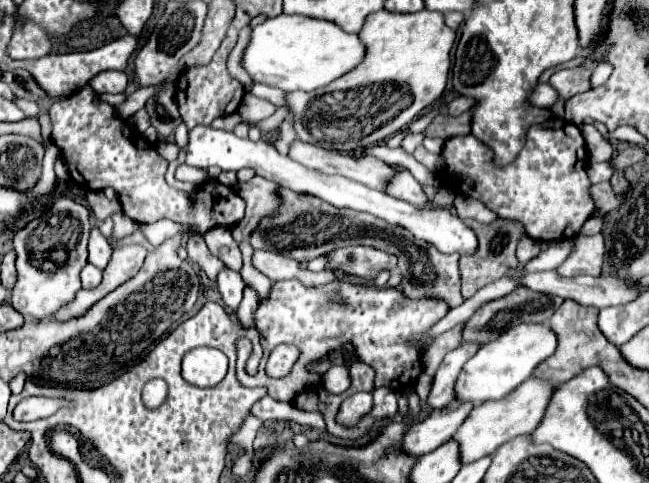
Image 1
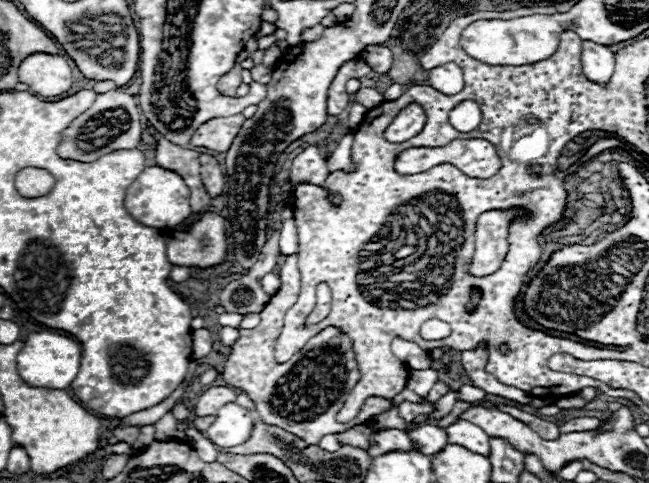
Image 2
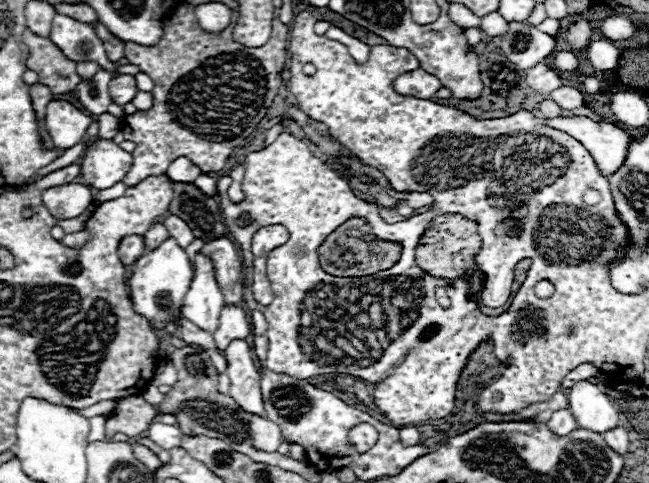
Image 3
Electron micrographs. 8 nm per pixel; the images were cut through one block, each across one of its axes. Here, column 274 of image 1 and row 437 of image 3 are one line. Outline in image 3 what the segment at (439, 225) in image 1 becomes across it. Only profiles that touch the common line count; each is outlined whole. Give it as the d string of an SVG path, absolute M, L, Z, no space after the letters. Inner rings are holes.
M152 422L150 428L144 432L144 436L148 436L152 442L156 442L158 446L162 446L166 450L172 450L182 444L182 432L176 424Z

